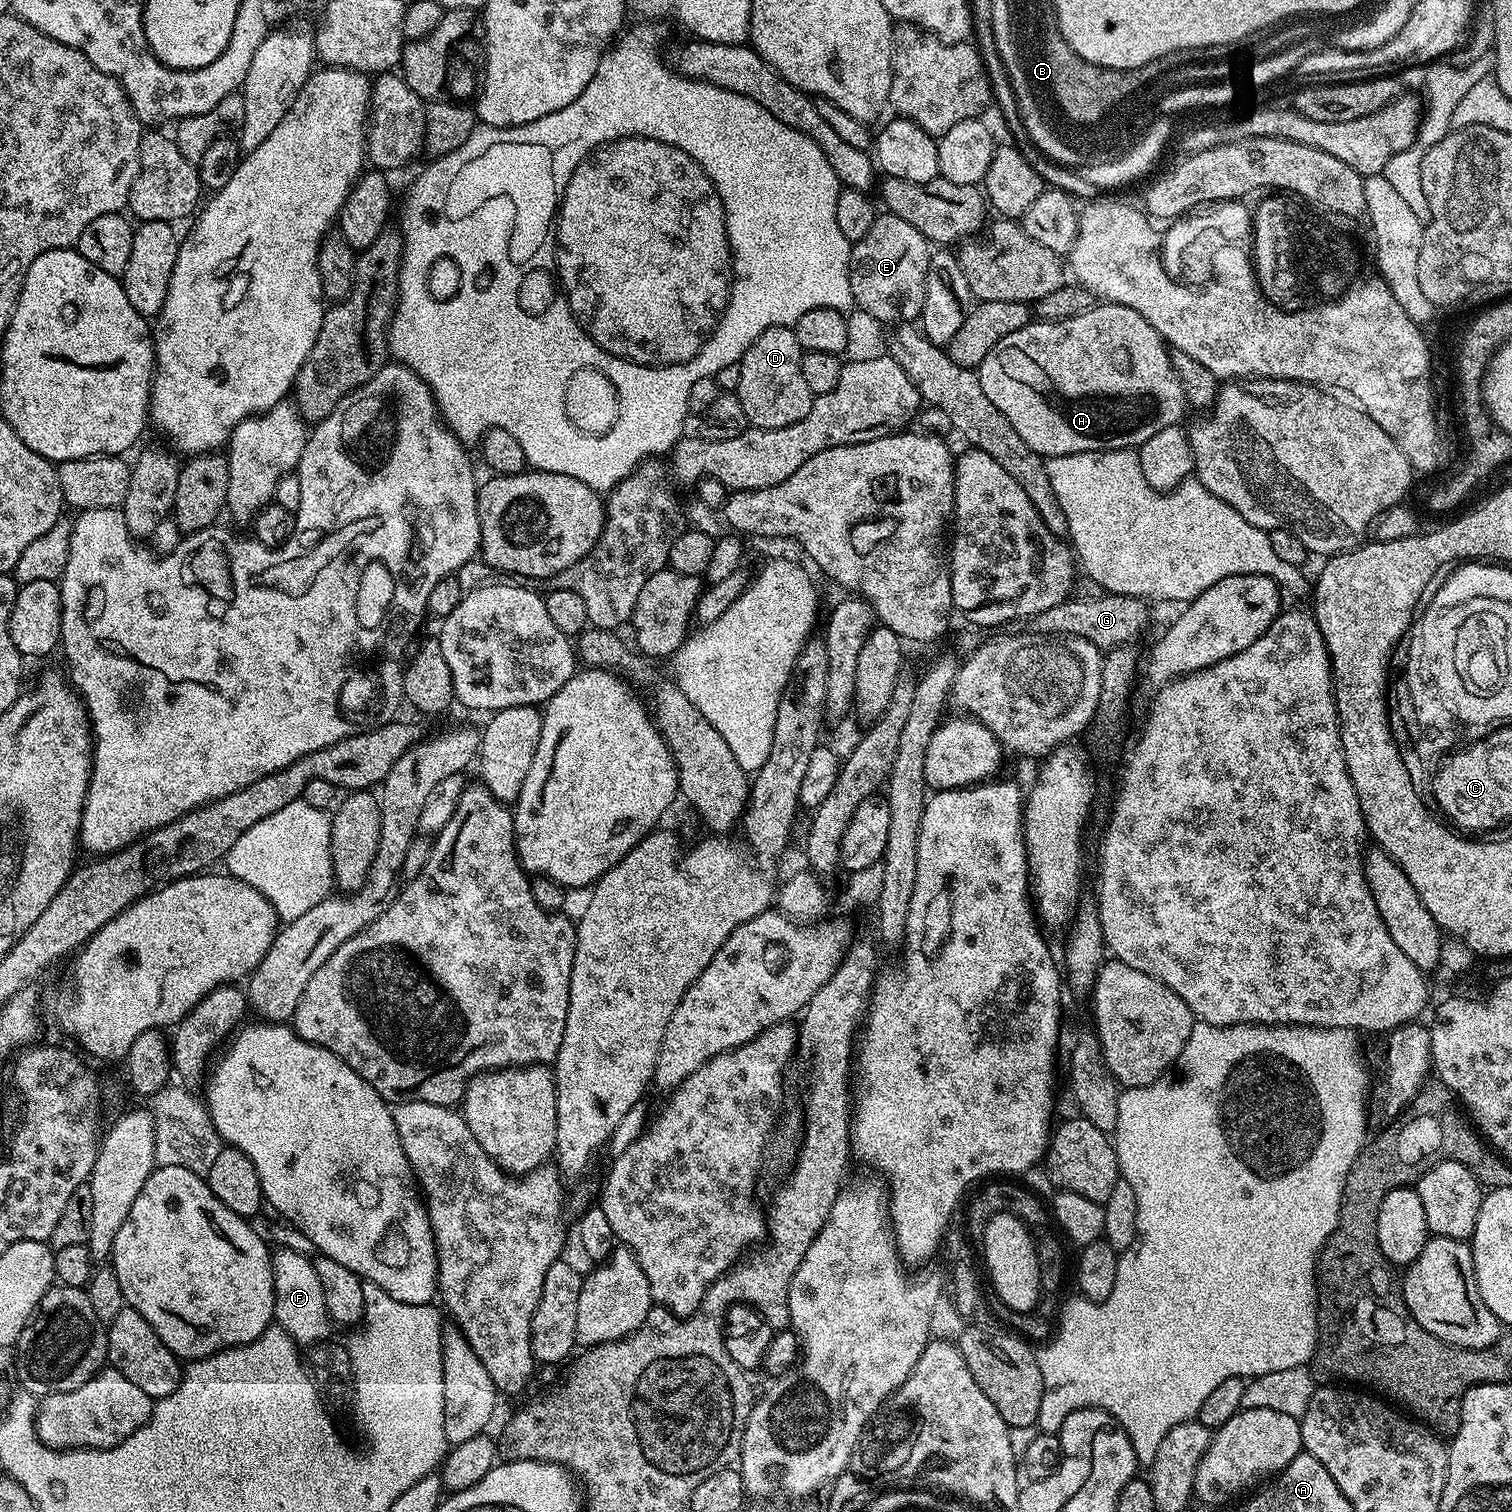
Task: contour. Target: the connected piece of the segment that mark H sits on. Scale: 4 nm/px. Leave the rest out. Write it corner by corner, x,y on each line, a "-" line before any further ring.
1107,302
1097,303
1095,308
1091,308
1086,314
1078,314
1078,318
1066,318
1065,320
1046,320
1043,322
1029,322
1022,330
1014,330
1014,334
1006,334
986,354
986,358
980,363
978,375
982,382
982,390
986,390
986,398
1006,414
1006,419
1010,421
1010,426
1018,430
1018,435
1030,450
1037,452
1039,456
1045,458
1050,456
1065,456
1066,454
1078,454
1079,452
1113,452
1114,450
1139,449
1140,445
1146,443
1158,430
1166,430
1166,426
1174,426
1183,421
1184,408
1186,409
1186,397
1184,395
1184,383
1178,378
1178,374
1172,365
1172,354
1169,345
1164,343
1164,339
1150,326
1138,310
1130,310
1130,306
1121,304
1110,304

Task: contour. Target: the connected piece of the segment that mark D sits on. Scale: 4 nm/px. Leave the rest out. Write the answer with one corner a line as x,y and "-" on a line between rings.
770,326
746,350
740,359
740,373
735,394
746,410
746,418
753,428
781,428
790,426
810,414
813,402
810,386
802,379
800,357
802,349
791,327

